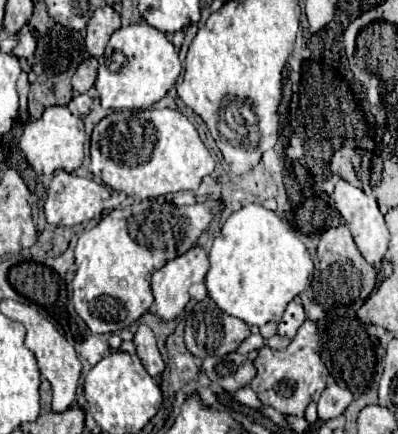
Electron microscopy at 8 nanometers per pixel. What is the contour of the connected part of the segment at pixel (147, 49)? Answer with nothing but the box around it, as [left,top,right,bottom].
[96,22,180,110]

